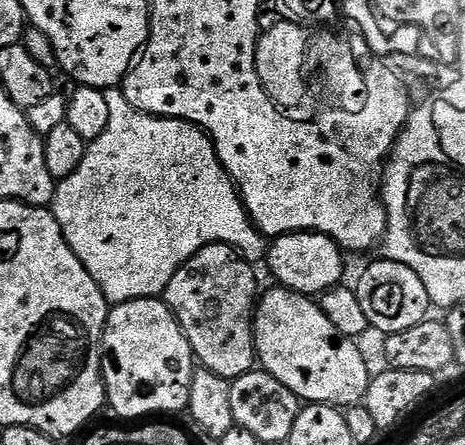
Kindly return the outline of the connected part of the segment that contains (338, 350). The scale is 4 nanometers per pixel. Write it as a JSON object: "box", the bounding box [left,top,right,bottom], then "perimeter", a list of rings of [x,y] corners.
{"box":[252,289,370,408],"perimeter":[[[275,289],[259,295],[252,324],[256,356],[262,369],[274,376],[274,380],[282,380],[282,384],[305,403],[337,408],[363,403],[370,373],[360,351],[361,343],[342,336],[342,332],[326,320],[319,301],[293,290]]]}

